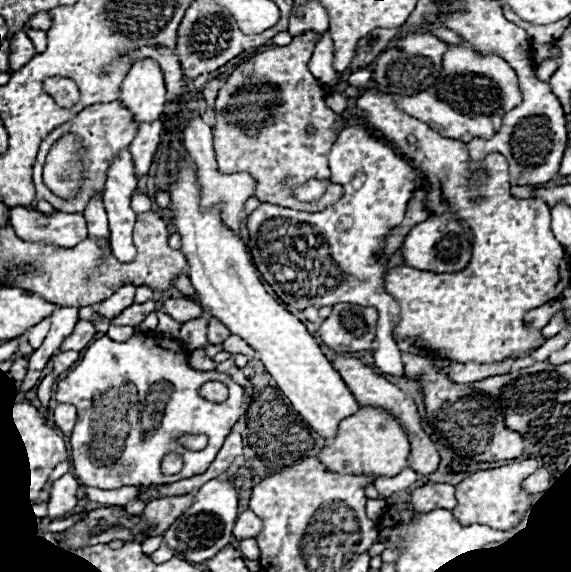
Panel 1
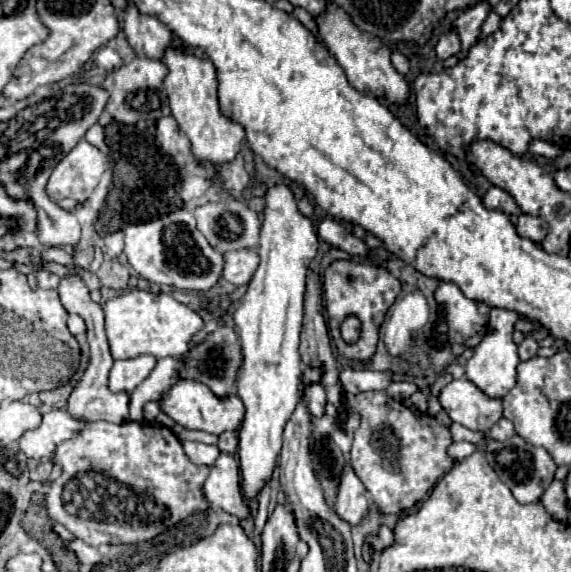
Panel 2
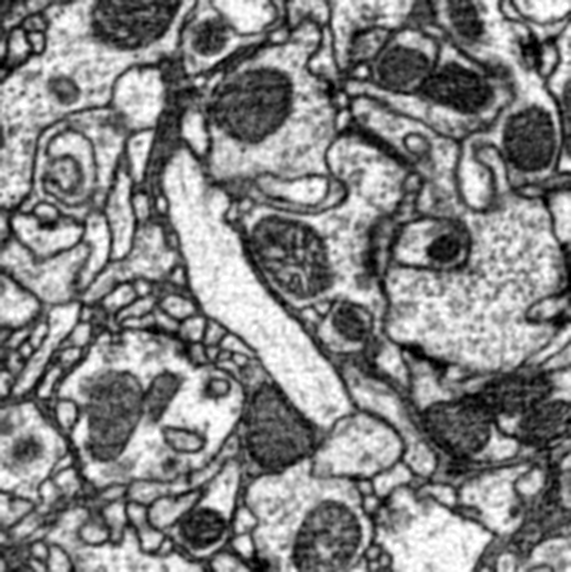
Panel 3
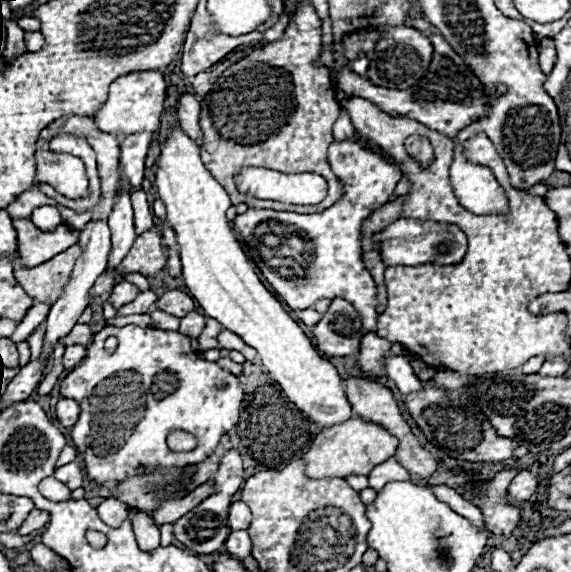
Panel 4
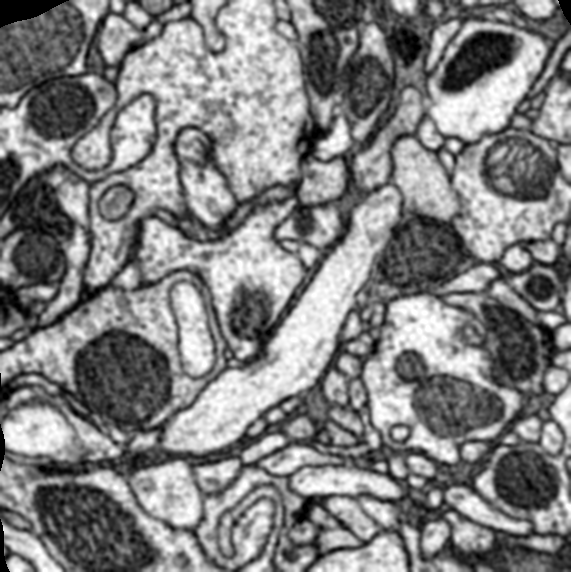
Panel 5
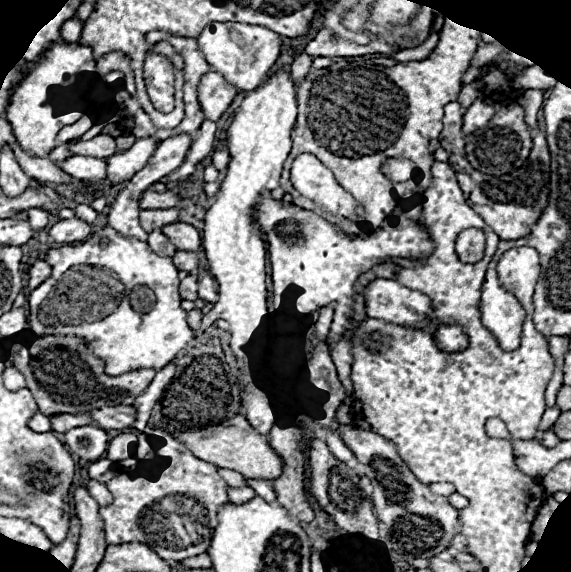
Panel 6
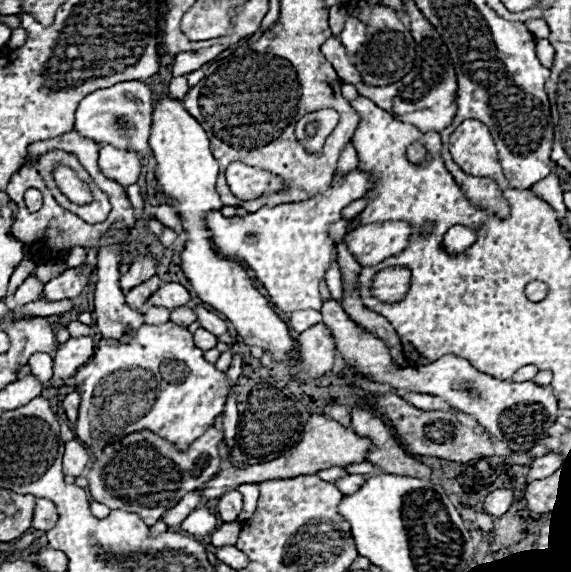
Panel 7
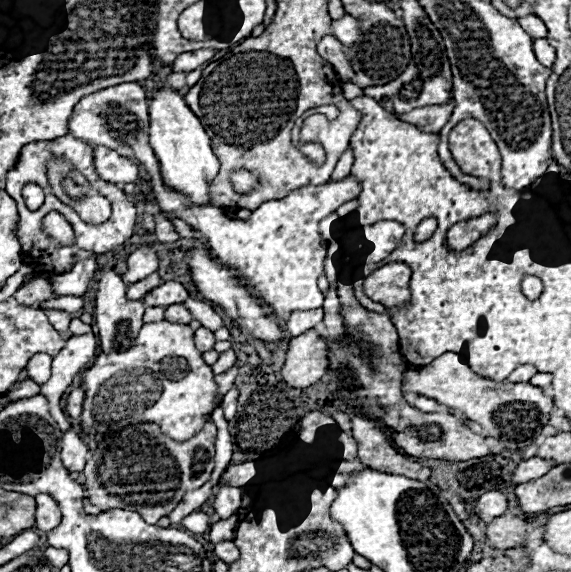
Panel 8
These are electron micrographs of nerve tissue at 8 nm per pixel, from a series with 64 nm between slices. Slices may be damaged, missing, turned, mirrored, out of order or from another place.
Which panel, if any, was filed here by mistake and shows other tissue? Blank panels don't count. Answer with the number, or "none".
2

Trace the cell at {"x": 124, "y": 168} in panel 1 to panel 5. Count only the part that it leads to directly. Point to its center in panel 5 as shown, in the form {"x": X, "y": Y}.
{"x": 285, "y": 461}

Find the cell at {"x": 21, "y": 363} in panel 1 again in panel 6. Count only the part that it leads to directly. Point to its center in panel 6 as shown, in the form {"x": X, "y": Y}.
{"x": 14, "y": 181}

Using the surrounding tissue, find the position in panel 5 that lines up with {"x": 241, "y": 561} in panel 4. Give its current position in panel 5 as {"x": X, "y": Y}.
{"x": 560, "y": 239}

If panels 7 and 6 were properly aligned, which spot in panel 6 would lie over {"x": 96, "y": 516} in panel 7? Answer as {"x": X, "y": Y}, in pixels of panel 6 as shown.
{"x": 2, "y": 379}

